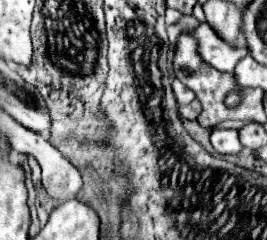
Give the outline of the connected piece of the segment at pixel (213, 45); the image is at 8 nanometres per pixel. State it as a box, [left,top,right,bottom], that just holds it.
[194,22,248,72]

